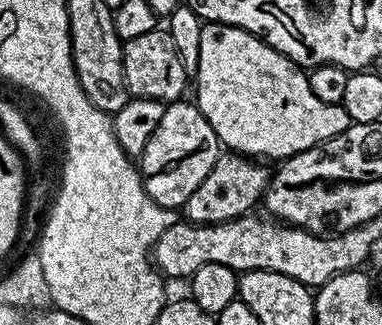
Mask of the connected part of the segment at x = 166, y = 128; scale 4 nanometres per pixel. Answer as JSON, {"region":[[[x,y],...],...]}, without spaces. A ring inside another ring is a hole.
{"region":[[[186,102],[166,103],[164,117],[160,117],[160,125],[156,125],[152,137],[148,137],[148,145],[144,145],[144,153],[140,156],[142,188],[156,205],[171,209],[181,209],[188,197],[200,189],[220,154],[218,134],[212,129],[208,117],[204,117],[197,102]]]}

